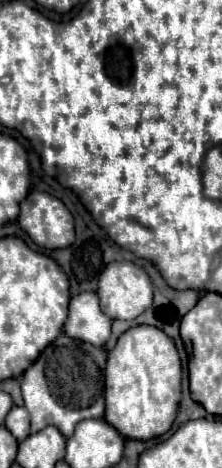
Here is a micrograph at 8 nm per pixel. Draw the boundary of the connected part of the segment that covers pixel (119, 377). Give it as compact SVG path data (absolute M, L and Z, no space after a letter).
M137 325L127 329L117 339L117 345L109 353L105 367L105 421L117 427L117 431L121 431L125 439L147 441L151 437L163 435L165 431L171 429L177 415L177 407L181 399L181 375L183 371L181 371L181 359L177 347L165 331L151 325Z

